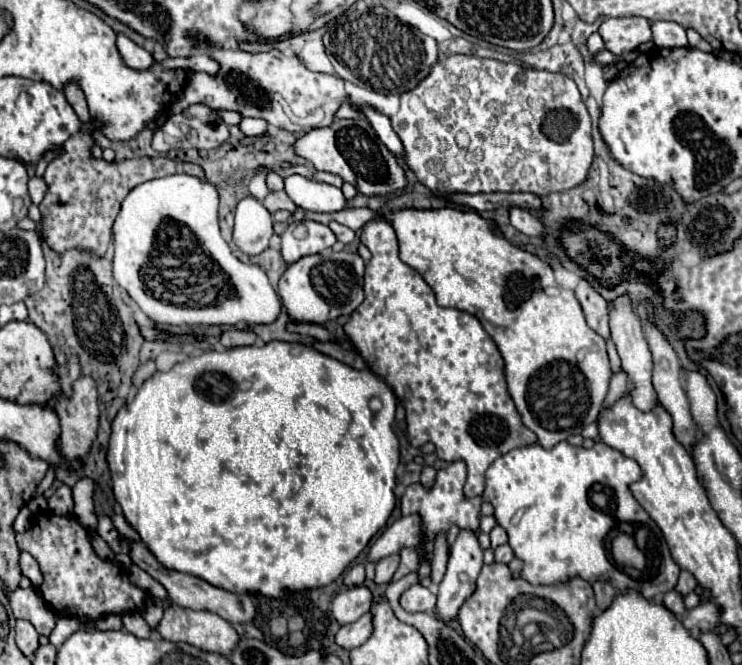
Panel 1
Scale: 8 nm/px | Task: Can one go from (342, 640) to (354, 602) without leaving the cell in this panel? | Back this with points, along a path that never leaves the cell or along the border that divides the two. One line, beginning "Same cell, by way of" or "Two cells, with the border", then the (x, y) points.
Two cells, with the border (341, 626), (348, 625), (349, 623), (354, 623), (355, 621), (357, 621), (357, 619), (360, 619), (363, 615), (365, 615), (365, 613), (370, 612)

